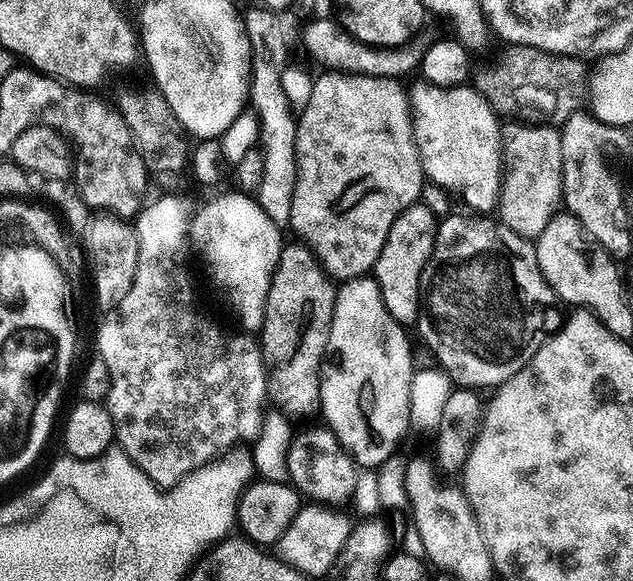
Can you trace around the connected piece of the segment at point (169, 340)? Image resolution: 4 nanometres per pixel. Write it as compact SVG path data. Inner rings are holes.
M160 197L157 201L149 200L134 218L134 228L138 239L138 271L134 271L134 283L118 307L107 314L96 333L96 349L99 360L106 363L110 371L110 391L106 398L108 414L114 423L115 444L136 464L155 485L161 489L172 489L187 473L193 473L198 467L215 461L217 457L229 452L237 444L251 443L256 440L260 424L266 412L268 396L268 375L263 352L251 336L236 331L236 334L223 333L208 317L203 317L196 310L196 293L192 290L192 277L188 274L188 253L190 254L190 208L180 197Z

